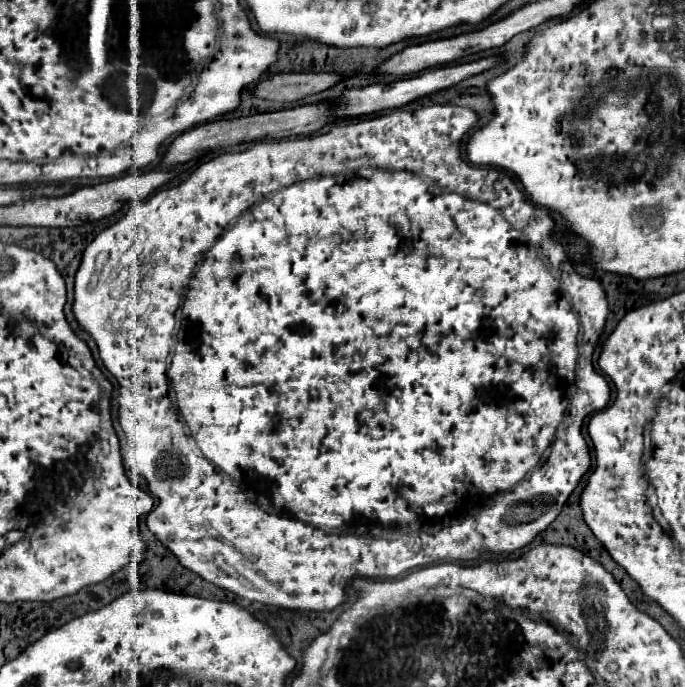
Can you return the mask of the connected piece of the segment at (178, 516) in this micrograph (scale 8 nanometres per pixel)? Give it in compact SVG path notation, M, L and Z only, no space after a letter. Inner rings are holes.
M430 105L430 107L422 107L422 109L418 109L418 111L414 111L414 113L412 113L412 111L392 111L392 113L388 113L388 115L382 115L382 117L374 117L374 119L366 119L366 121L358 121L358 123L344 123L344 121L338 121L338 123L336 123L336 125L334 125L334 127L332 127L332 129L330 129L330 131L328 131L328 133L322 133L322 135L314 135L314 137L302 137L302 139L284 139L284 141L262 141L262 143L256 143L256 145L254 145L254 147L250 147L250 149L248 149L248 151L234 151L234 153L220 153L220 155L218 155L218 157L214 157L214 159L210 159L210 161L202 161L202 163L200 163L200 165L198 165L198 167L196 167L196 169L194 169L194 171L192 171L192 173L190 173L190 177L188 177L188 179L186 179L186 187L184 187L184 185L182 185L182 187L170 187L170 189L160 189L160 191L156 191L156 193L152 193L152 195L150 195L150 197L146 197L146 199L144 199L144 201L132 201L132 202L130 202L130 203L129 203L129 205L130 205L130 207L129 207L129 209L128 209L128 211L127 211L127 212L128 212L128 213L127 213L127 212L126 212L126 215L124 215L124 217L120 217L120 219L118 219L118 221L116 221L116 223L114 223L114 225L110 225L110 227L106 227L106 229L104 229L104 231L102 231L102 233L100 233L100 235L98 235L98 237L96 237L96 239L94 239L94 241L92 241L92 243L90 243L90 245L88 245L88 247L86 247L86 249L84 249L84 253L82 253L82 263L80 263L80 269L78 269L78 273L76 273L76 289L74 289L74 303L72 303L72 311L74 311L74 317L76 317L76 321L78 321L78 325L80 325L80 327L82 327L82 329L84 329L84 331L86 331L86 333L90 333L90 337L92 337L92 339L94 339L94 341L96 341L96 345L98 345L98 351L100 351L100 359L102 359L102 363L103 363L103 364L104 364L104 367L106 367L106 369L107 369L107 371L108 371L108 372L109 372L109 373L110 373L110 375L112 375L112 376L113 376L113 377L114 377L114 378L115 378L115 379L116 379L116 381L118 381L118 385L120 385L120 389L118 389L118 407L117 407L117 408L115 408L115 409L114 409L114 415L113 415L113 416L114 416L114 428L115 428L115 430L116 430L116 433L117 433L117 435L118 435L118 438L119 438L119 443L120 443L120 450L121 450L121 453L122 453L122 460L123 460L123 465L124 465L124 468L125 468L125 469L126 469L126 475L128 475L128 478L131 478L131 476L130 476L130 473L129 473L129 469L128 469L128 465L127 465L127 462L134 462L134 471L136 471L136 473L138 473L138 475L142 475L142 477L144 477L144 479L146 479L146 483L148 483L148 491L150 491L150 495L152 495L152 497L156 497L156 499L157 499L157 506L155 506L155 507L154 507L154 508L153 508L153 509L152 509L152 510L151 510L151 512L150 512L150 513L149 513L149 514L148 514L148 515L147 515L147 517L146 517L146 524L147 524L147 527L148 527L148 529L149 529L149 530L150 530L150 531L152 531L152 533L154 533L154 535L156 535L156 539L158 539L158 541L160 541L160 543L162 543L162 545L166 545L166 547L168 547L168 549L170 549L170 551L172 551L172 553L174 553L174 555L176 555L176 559L178 559L178 561L180 561L180 565L184 565L184 567L186 567L186 569L190 569L190 571L194 571L194 573L196 573L196 575L200 575L200 577L202 577L202 579L206 579L206 581L208 581L208 583L214 583L214 585L216 585L216 587L220 587L220 589L226 589L226 591L230 591L230 593L234 593L234 595L238 595L238 597L244 597L244 599L248 599L248 601L260 601L260 603L264 603L264 605L274 605L274 607L282 607L282 609L296 609L296 611L332 611L332 609L336 609L336 607L338 607L338 605L342 605L342 603L344 603L344 601L346 601L346 585L348 585L348 583L350 583L350 581L352 581L352 579L356 579L356 577L366 577L366 579L392 579L392 577L398 577L398 575L402 575L402 573L406 573L406 571L412 571L412 569L418 569L418 567L424 567L424 565L432 565L432 563L438 563L438 561L439 561L439 564L442 564L442 563L452 563L452 561L476 561L476 559L480 559L480 557L482 557L482 553L512 553L512 551L516 551L516 549L522 549L522 547L524 547L524 545L528 545L528 543L530 543L530 541L532 541L532 539L534 539L534 537L536 537L536 535L538 535L538 533L542 533L542 531L544 531L544 529L546 529L546 527L548 527L548 525L550 525L550 523L552 523L552 521L554 521L554 519L556 519L556 517L558 517L558 513L560 513L560 511L562 511L562 507L564 507L564 503L566 503L566 501L568 501L568 497L570 497L570 493L572 493L572 491L574 491L574 489L576 489L576 487L578 487L578 483L580 483L580 481L582 481L582 477L584 477L584 475L586 475L586 473L588 473L588 471L590 471L590 467L592 467L592 463L590 463L590 449L588 449L588 445L586 445L586 441L584 441L584 437L582 437L582 421L584 421L584 417L586 417L586 415L588 415L588 413L594 413L594 411L600 411L600 409L604 409L604 407L606 407L606 405L608 405L608 401L610 401L610 387L608 387L608 381L606 381L606 379L604 379L604 377L602 377L602 375L600 375L600 373L598 373L598 371L596 371L596 369L594 369L594 365L592 365L592 353L594 353L594 349L596 349L596 345L598 345L598 339L600 339L600 335L602 335L602 331L604 331L604 325L606 325L606 317L608 317L608 313L610 313L610 311L608 311L608 301L606 301L606 293L604 293L604 289L602 289L602 283L600 283L600 281L596 281L596 279L590 279L590 277L582 277L582 275L580 275L580 273L576 273L576 269L574 269L574 265L572 265L572 261L570 261L570 257L568 257L568 249L566 249L566 247L564 247L564 245L560 245L560 243L558 243L558 239L556 239L556 237L554 237L554 221L552 221L552 217L550 217L550 211L548 211L548 209L542 209L542 207L540 207L540 205L532 205L532 201L530 201L530 199L528 199L528 197L526 197L526 195L524 195L524 193L522 193L522 191L520 191L520 189L518 189L518 185L516 185L516 183L514 183L514 179L512 179L512 177L510 177L510 173L508 173L508 171L498 171L498 169L494 169L494 167L478 167L478 165L472 165L472 163L466 163L466 161L464 161L464 159L460 159L460 143L462 143L462 137L464 137L464 135L466 135L466 133L468 133L468 131L470 131L470 129L472 129L472 127L474 127L474 125L476 125L476 123L478 123L478 113L476 113L476 111L474 111L474 109L468 109L468 107L454 107L454 105ZM414 173L420 173L420 177L428 177L428 179L432 179L432 181L438 181L438 183L440 183L440 185L444 185L444 187L446 187L446 189L452 189L452 191L454 191L454 193L448 193L448 191L444 191L444 189L440 189L440 187L438 187L438 185L436 185L436 183L430 183L430 181L424 181L424 179L420 179L420 177L418 177L418 175L414 175ZM561 284L562 284L562 291L564 291L564 295L566 295L566 297L568 297L568 299L572 299L572 301L578 301L578 299L584 299L584 305L574 305L574 307L576 307L576 311L578 311L578 315L580 315L580 323L582 323L582 335L580 335L580 340L579 340L579 346L578 346L578 351L579 351L579 357L578 357L578 364L577 364L577 368L576 368L576 369L572 369L572 371L576 371L576 385L574 385L574 375L570 375L570 371L566 371L566 369L564 369L564 343L578 343L578 331L580 331L580 325L578 325L578 315L576 315L576 313L574 313L574 309L572 309L572 305L570 305L570 303L568 303L568 299L566 299L566 297L564 297L564 295L563 295L563 293L562 293L562 292L561 292L561 290L560 290L560 289L561 289ZM182 297L184 297L184 305L182 305L182 321L180 321L180 329L178 329L178 343L176 343L176 351L174 351L174 357L173 357L173 345L172 345L172 349L171 349L171 350L170 350L170 351L169 351L169 349L170 349L170 347L171 347L171 343L173 343L173 342L174 342L174 339L173 339L173 335L174 335L174 330L175 330L175 327L176 327L176 318L175 318L175 313L176 313L176 311L177 311L177 310L178 310L178 308L179 308L179 307L180 307L180 306L181 306L181 303L182 303ZM167 370L168 370L168 377L170 377L170 381L172 381L172 387L174 387L174 393L176 393L176 401L178 401L178 407L180 407L180 413L182 413L182 417L184 417L184 421L186 421L186 425L188 425L188 427L190 427L190 429L189 429L189 428L186 428L186 425L184 425L184 421L182 421L182 417L180 417L180 413L178 413L178 409L176 409L176 407L174 407L174 405L172 405L172 401L170 401L170 395L168 395L168 393L170 393L170 385L168 385L168 377L167 377ZM552 441L554 441L554 447L552 447L552 453L550 453L550 457L548 457L548 461L546 461L546 463L544 463L544 465L542 465L542 467L540 467L540 469L538 469L538 471L532 471L532 469L534 469L534 467L536 467L536 465L538 465L538 463L540 463L540 457L542 457L542 453L544 453L544 451L546 451L546 449L548 449L548 445L550 445L550 443L552 443ZM476 497L480 497L480 499L482 499L482 497L492 497L492 498L491 498L491 505L487 505L487 506L486 506L486 505L485 505L485 506L484 506L484 507L483 507L483 508L482 508L482 509L480 509L480 510L479 510L479 511L478 511L478 512L477 512L477 513L466 513L466 514L462 514L462 515L459 515L459 516L454 516L454 517L452 517L452 515L454 515L454 513L456 513L456 511L458 511L458 507L462 507L462 505L464 505L464 503L466 503L466 499L476 499ZM364 515L368 515L368 519L378 519L378 521L380 521L380 523L382 523L382 525L386 525L386 527L400 527L400 529L410 529L410 531L412 531L412 533L402 533L402 531L390 531L390 533L384 533L384 535L378 535L378 533L376 533L376 535L374 535L374 533L371 533L371 534L370 534L370 533L365 533L365 534L363 534L363 535L356 535L356 534L354 534L354 533L349 533L349 531L346 531L346 529L347 529L347 528L346 528L346 525L344 525L344 527L336 527L336 529L332 529L332 527L334 527L334 519L348 519L348 521L350 521L350 519L352 519L352 517L364 517Z

